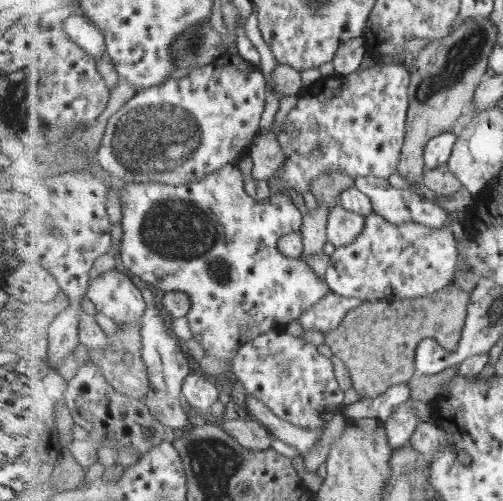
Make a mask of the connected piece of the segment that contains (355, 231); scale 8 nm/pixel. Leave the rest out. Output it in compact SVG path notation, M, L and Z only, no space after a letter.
M336 205L329 212L327 237L335 248L347 246L354 243L366 227L366 216L348 211L342 205Z

